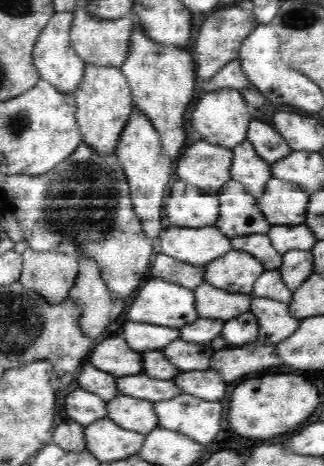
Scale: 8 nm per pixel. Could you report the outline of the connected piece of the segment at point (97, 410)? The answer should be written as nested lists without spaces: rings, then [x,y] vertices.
[[[82,387],[66,396],[64,408],[68,418],[85,426],[106,417],[106,401]]]

